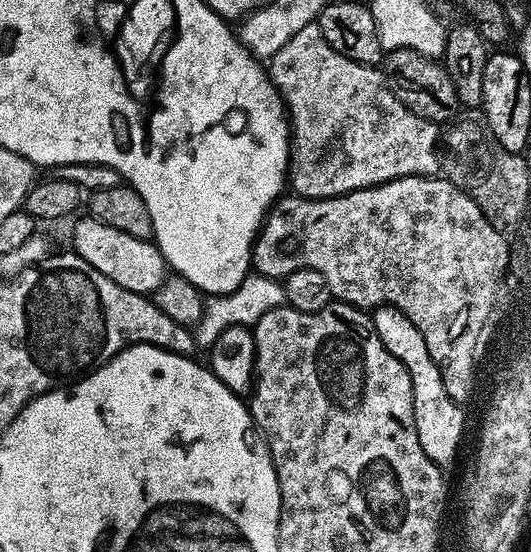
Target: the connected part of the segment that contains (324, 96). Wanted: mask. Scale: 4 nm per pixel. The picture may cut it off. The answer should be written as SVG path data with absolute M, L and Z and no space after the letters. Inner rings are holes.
M317 24L308 26L276 54L268 75L280 93L292 125L292 171L288 180L295 197L304 200L330 200L365 188L378 188L405 176L438 176L439 125L428 122L394 96L378 68L369 68L336 54Z

